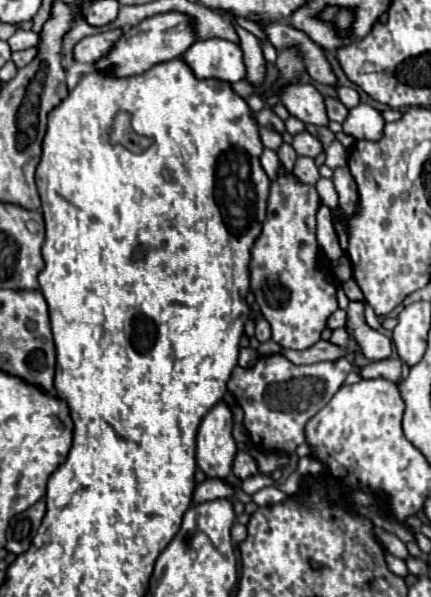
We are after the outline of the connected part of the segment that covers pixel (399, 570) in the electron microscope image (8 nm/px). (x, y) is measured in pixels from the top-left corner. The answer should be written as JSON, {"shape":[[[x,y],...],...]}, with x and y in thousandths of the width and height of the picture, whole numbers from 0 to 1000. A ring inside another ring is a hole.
{"shape":[[[893,923],[893,943],[898,943],[898,950],[903,950],[903,956],[907,956],[912,963],[935,966],[935,970],[949,963],[949,956],[944,956],[944,950],[940,950],[940,940],[935,940],[935,936],[921,936],[921,933],[907,930],[903,923]]]}

